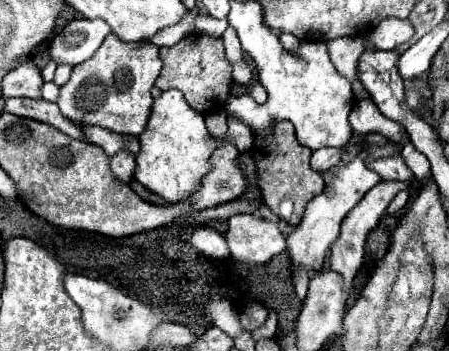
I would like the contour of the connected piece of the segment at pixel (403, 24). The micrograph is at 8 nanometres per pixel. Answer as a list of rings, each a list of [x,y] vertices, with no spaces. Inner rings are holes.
[[[389,17],[389,19],[381,21],[369,33],[375,49],[395,49],[397,45],[409,41],[413,35],[415,35],[413,23],[407,19],[397,19],[397,17]]]

